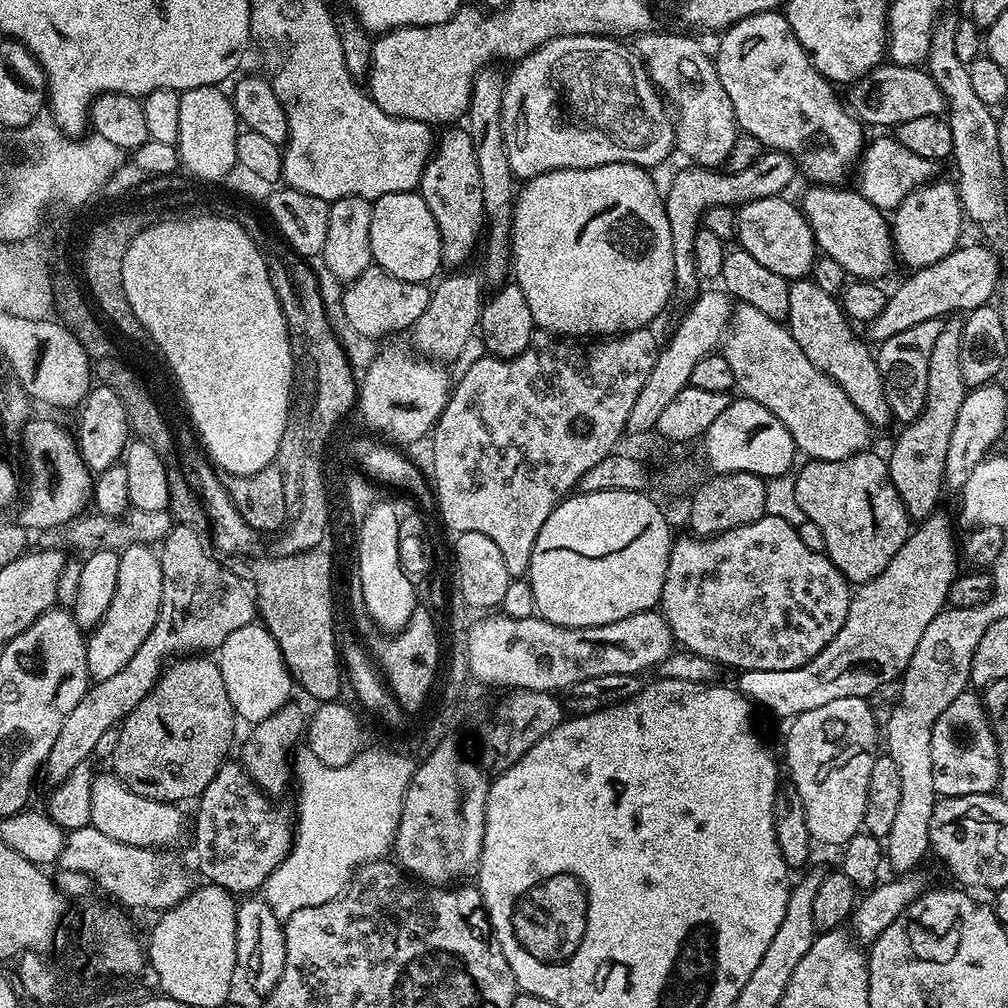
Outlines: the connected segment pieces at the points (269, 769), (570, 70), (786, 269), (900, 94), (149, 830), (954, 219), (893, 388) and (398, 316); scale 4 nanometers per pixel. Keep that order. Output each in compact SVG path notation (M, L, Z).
M289 702L270 714L270 718L262 718L262 722L251 725L247 730L248 737L240 748L239 759L260 791L269 798L277 798L287 790L288 783L293 783L294 753L306 732L306 712L296 702Z
M559 36L515 61L516 69L507 73L504 82L502 130L510 170L517 178L527 182L554 168L603 164L637 164L652 170L674 152L676 130L666 101L648 76L643 60L624 44L610 36Z
M778 195L740 205L736 213L736 240L739 247L762 262L766 270L774 270L774 274L791 282L803 280L811 273L818 249L808 219L793 201L791 204L784 199L788 198Z
M891 62L881 63L874 71L853 80L847 85L846 92L846 107L855 120L865 126L877 124L880 130L895 129L896 125L910 122L913 118L943 117L946 112L942 90L932 75L920 66L910 68Z
M97 771L90 786L90 818L91 827L102 830L102 834L114 838L114 842L122 842L130 846L171 849L171 844L180 840L184 832L183 807L158 802L154 798L142 798L142 794L134 794L111 771Z
M934 180L916 188L900 203L892 214L893 248L899 261L915 270L940 261L955 249L961 240L960 232L964 223L963 208L959 193L951 181Z
M943 319L918 322L914 326L910 326L910 330L902 330L902 334L894 334L894 338L886 338L879 341L878 347L875 349L876 365L882 378L882 386L886 394L888 408L897 421L901 420L901 425L907 426L911 424L912 421L918 418L918 414L924 412L924 403L926 402L926 370L930 370L930 350L934 350L934 341L938 338L938 334L942 334L943 325Z
M370 267L358 278L347 281L343 289L342 306L345 307L347 320L370 339L379 341L380 336L388 336L391 332L411 329L412 325L422 318L426 306L430 306L432 288L427 283L406 282L402 278L394 278L386 270Z

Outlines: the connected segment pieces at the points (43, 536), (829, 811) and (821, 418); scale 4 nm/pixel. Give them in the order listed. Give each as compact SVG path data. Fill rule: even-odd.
M129 507L122 516L108 516L97 512L90 512L76 517L62 529L52 529L39 533L40 548L55 548L57 550L74 548L83 553L97 552L100 549L123 551L130 545L146 544L149 546L159 544L174 528L174 519L167 509L162 511L138 510Z
M863 696L834 698L826 706L798 714L788 728L784 752L788 755L791 787L798 790L806 810L806 826L813 841L842 846L863 829L867 786L878 755L878 724Z
M737 303L729 320L730 335L724 340L722 354L734 373L734 382L741 397L747 398L753 404L766 406L768 416L776 418L785 428L789 439L792 439L797 449L809 459L822 461L840 461L863 451L869 444L872 425L862 415L860 407L853 402L838 386L838 382L830 379L825 372L818 370L810 358L794 342L791 331L781 321L771 320L758 306Z

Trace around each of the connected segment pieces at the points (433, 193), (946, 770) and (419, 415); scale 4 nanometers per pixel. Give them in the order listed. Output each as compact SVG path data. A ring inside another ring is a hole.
M448 126L439 133L434 154L428 160L420 179L419 193L430 206L434 222L438 222L440 258L449 269L456 270L467 262L486 228L482 206L482 177L478 175L478 158L474 154L472 135L463 127Z
M966 690L938 714L938 722L934 722L934 735L930 737L930 758L934 762L934 790L937 797L965 796L966 794L982 794L992 792L1000 782L1000 751L992 723L988 720L988 712L984 709L984 701L975 691Z
M388 344L385 348L381 347L373 364L362 372L362 379L358 384L358 401L361 406L359 419L368 423L377 437L397 446L416 444L423 436L425 439L436 427L436 420L442 414L450 395L450 380L448 384L448 372L444 369L447 367L443 363L433 362L417 354L405 344Z

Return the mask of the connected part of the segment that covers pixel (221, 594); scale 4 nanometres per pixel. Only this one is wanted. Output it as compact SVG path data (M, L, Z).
M177 523L174 532L176 545L162 570L162 606L158 610L158 622L154 622L150 638L138 646L138 654L134 654L114 678L95 681L88 692L82 694L82 702L66 714L66 722L62 722L62 730L58 730L58 739L50 746L50 754L44 760L42 776L49 780L49 785L55 786L70 778L70 774L93 755L98 738L116 728L132 713L134 706L150 694L170 658L218 650L224 641L225 630L242 630L242 626L257 619L256 590L251 581L219 564L224 562L213 555L206 540L204 545L200 532L191 524Z

